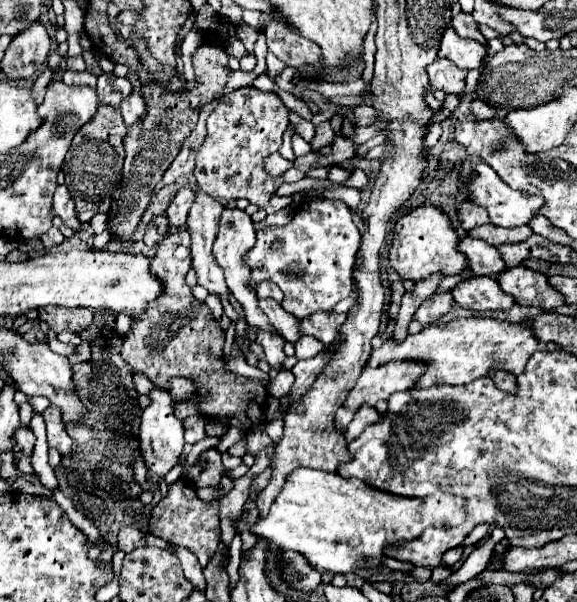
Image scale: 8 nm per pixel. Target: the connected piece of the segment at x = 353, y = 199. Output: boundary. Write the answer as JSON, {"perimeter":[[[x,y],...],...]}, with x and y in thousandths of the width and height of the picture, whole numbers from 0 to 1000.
{"perimeter":[[[603,311],[574,312],[565,316],[560,326],[565,331],[591,332],[612,350],[620,347],[624,322],[617,314]]]}

